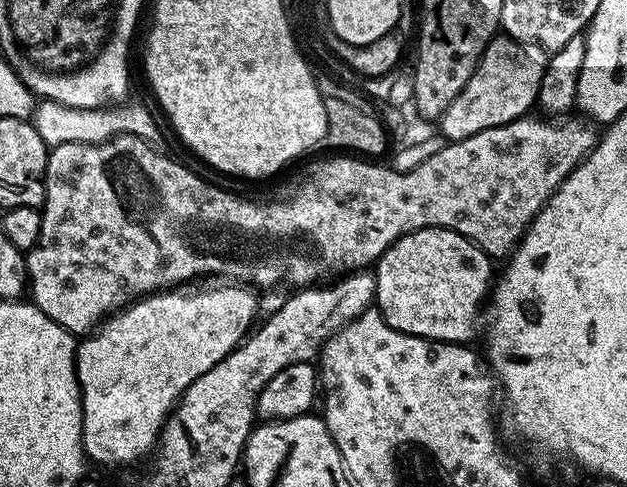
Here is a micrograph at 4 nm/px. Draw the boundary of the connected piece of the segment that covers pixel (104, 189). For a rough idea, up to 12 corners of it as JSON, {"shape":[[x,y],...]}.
{"shape":[[516,118],[251,202],[125,132],[51,147],[30,301],[87,336],[191,278],[303,288],[402,236],[493,260],[598,141]]}

